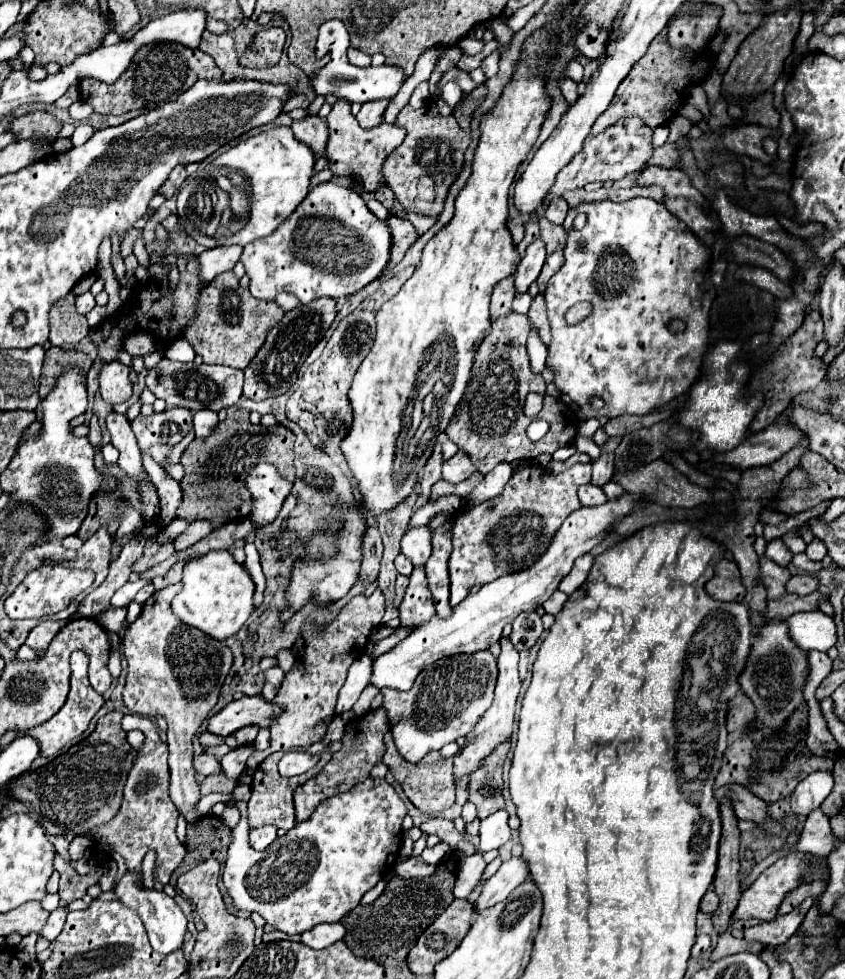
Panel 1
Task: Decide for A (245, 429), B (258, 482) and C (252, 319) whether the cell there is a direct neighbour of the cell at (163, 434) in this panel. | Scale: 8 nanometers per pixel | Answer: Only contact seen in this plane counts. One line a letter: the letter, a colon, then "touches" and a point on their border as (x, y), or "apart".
A: touches (185, 449)
B: apart
C: apart

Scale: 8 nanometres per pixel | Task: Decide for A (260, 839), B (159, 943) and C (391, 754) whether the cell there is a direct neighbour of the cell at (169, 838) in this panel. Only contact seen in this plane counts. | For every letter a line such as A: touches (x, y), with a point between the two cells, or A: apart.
A: apart
B: touches (133, 871)
C: apart

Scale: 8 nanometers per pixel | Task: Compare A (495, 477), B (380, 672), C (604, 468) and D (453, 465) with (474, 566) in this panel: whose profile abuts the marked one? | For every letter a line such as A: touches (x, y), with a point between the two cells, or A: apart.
A: touches (494, 496)
B: touches (537, 559)
C: touches (591, 471)
D: apart

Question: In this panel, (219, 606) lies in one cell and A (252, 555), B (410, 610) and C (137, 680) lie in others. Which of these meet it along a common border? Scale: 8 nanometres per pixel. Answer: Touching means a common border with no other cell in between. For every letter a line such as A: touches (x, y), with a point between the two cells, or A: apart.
A: touches (254, 590)
B: apart
C: touches (189, 624)

